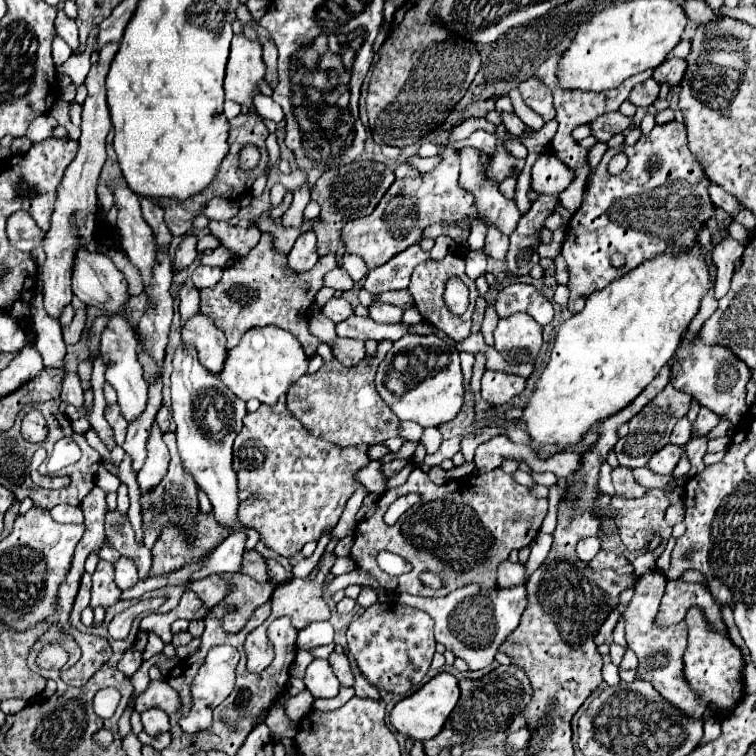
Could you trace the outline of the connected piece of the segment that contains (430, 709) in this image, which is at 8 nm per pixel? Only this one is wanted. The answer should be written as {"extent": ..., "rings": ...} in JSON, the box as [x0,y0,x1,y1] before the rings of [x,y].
{"extent":[389,672,459,742],"rings":[[[441,672],[435,678],[431,678],[425,686],[421,686],[415,694],[397,702],[393,706],[393,710],[389,712],[389,722],[391,722],[393,730],[397,730],[399,734],[425,742],[425,740],[433,738],[435,734],[439,734],[439,730],[443,728],[443,722],[447,720],[447,714],[451,714],[457,700],[459,700],[457,678],[449,672]]]}

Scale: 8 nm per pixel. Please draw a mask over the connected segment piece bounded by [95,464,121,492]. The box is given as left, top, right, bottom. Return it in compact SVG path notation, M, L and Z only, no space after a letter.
M101 464L95 479L96 485L105 490L106 492L117 492L121 481L113 474L108 472Z

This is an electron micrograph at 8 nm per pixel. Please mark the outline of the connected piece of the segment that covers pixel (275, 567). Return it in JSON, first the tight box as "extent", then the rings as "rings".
{"extent":[267,560,291,584],"rings":[[[267,560],[267,570],[271,574],[271,584],[279,584],[279,582],[287,582],[291,580],[291,572],[287,572],[277,560]]]}

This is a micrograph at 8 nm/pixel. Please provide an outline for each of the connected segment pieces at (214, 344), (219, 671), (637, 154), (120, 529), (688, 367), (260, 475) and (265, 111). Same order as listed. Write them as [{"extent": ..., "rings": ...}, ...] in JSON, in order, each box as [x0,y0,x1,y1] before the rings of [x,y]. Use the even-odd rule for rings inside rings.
[{"extent":[181,312,227,374],"rings":[[[199,312],[183,324],[181,334],[185,344],[197,346],[199,362],[209,372],[219,374],[227,358],[227,348],[225,348],[225,334],[215,326],[215,320]]]},{"extent":[179,646,239,732],"rings":[[[215,646],[209,650],[207,658],[205,658],[205,664],[199,668],[199,674],[195,676],[193,680],[193,686],[191,686],[191,700],[193,700],[193,706],[191,710],[187,712],[187,716],[181,716],[181,722],[179,726],[185,730],[185,732],[199,732],[203,728],[207,728],[211,724],[211,714],[213,710],[223,702],[223,698],[227,698],[233,690],[233,684],[235,684],[235,666],[239,662],[239,652],[233,648],[233,646]]]},{"extent":[561,120,715,314],"rings":[[[675,120],[667,122],[663,126],[657,124],[649,134],[641,136],[633,146],[621,144],[617,148],[609,148],[605,152],[603,160],[599,162],[599,166],[589,176],[589,182],[583,192],[583,202],[577,208],[577,212],[573,214],[573,218],[569,220],[567,230],[565,230],[561,256],[565,258],[565,262],[569,266],[569,274],[571,274],[569,284],[567,284],[569,286],[567,310],[571,314],[581,312],[585,306],[585,300],[593,292],[603,290],[615,278],[627,274],[629,270],[635,270],[637,266],[643,264],[643,260],[651,260],[661,252],[691,250],[691,246],[695,246],[695,242],[697,242],[701,228],[713,216],[713,210],[715,210],[715,206],[707,194],[707,184],[711,184],[711,180],[705,178],[703,168],[699,166],[699,160],[691,154],[689,146],[687,146],[685,126]],[[615,152],[625,152],[629,158],[629,164],[621,174],[611,176],[607,172],[607,162],[611,160],[611,156],[615,156]],[[615,252],[625,254],[625,258],[627,258],[627,264],[619,270],[611,268],[611,264],[609,264],[609,260]]]},{"extent":[105,510,151,580],"rings":[[[119,510],[107,512],[105,536],[119,554],[135,560],[137,570],[139,570],[139,578],[145,580],[147,572],[151,568],[151,550],[145,546],[141,550],[141,546],[135,540],[135,532],[133,532],[133,526],[131,526],[127,514],[121,514]]]},{"extent":[671,336,751,426],"rings":[[[695,336],[693,342],[681,340],[679,348],[673,354],[671,386],[687,392],[701,406],[731,420],[735,426],[747,416],[745,386],[747,386],[749,378],[751,378],[751,370],[735,354],[731,354],[731,350],[727,350],[725,346],[705,344],[699,336]]]},{"extent":[233,398,369,558],"rings":[[[281,398],[275,406],[261,404],[257,412],[243,418],[243,430],[237,434],[233,444],[233,470],[237,472],[239,488],[253,492],[253,498],[245,500],[239,506],[239,520],[243,522],[243,526],[257,530],[259,540],[265,542],[267,548],[285,558],[291,558],[299,554],[307,542],[319,540],[325,528],[333,528],[337,524],[347,500],[361,486],[353,476],[367,464],[369,458],[365,444],[341,448],[327,440],[311,436],[287,410],[285,398]]]},{"extent":[243,94,283,122],"rings":[[[255,94],[253,104],[251,106],[243,106],[243,110],[255,110],[261,118],[265,120],[273,120],[273,122],[281,122],[283,120],[283,110],[279,104],[273,102],[271,96],[263,96],[263,94]]]}]

